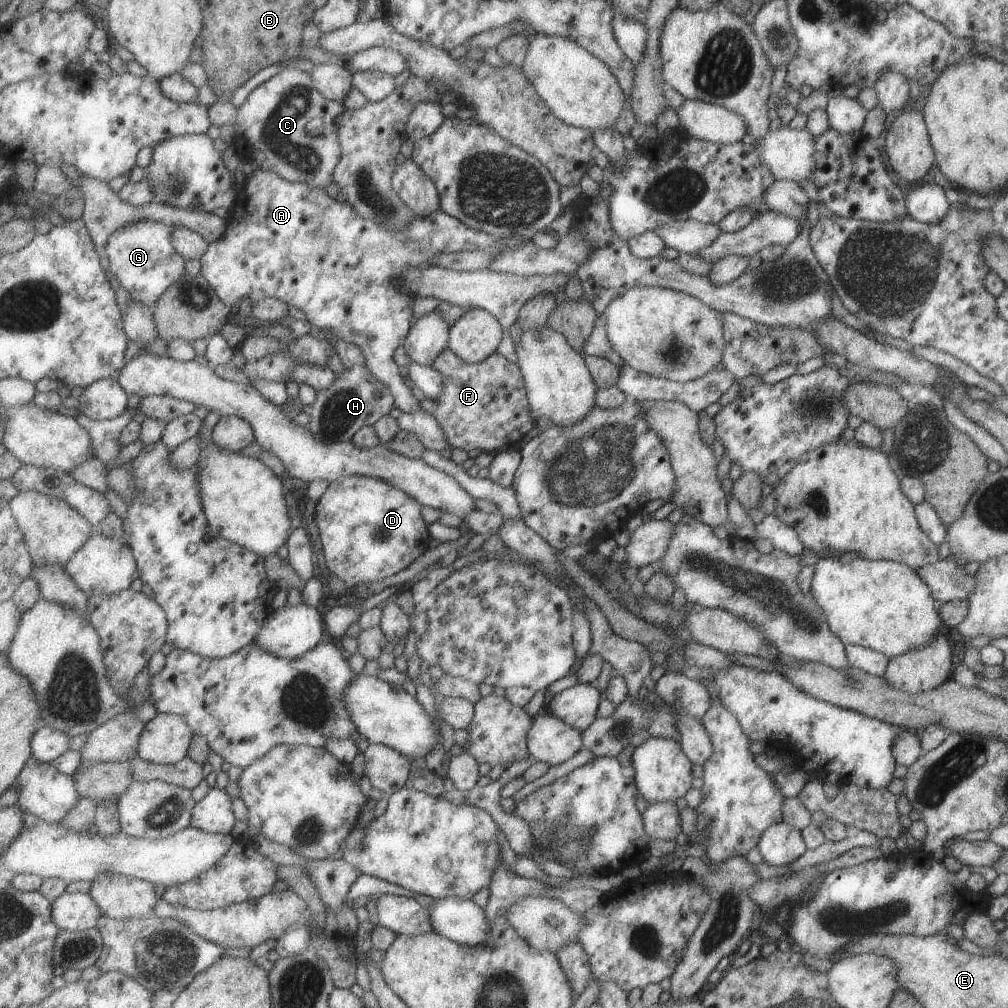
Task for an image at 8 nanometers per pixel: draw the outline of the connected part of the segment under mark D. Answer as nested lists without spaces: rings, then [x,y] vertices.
[[[348,476],[332,482],[316,503],[314,512],[329,571],[351,587],[364,582],[377,582],[409,568],[411,562],[429,550],[432,539],[429,524],[421,516],[421,505],[404,490],[373,477]]]

